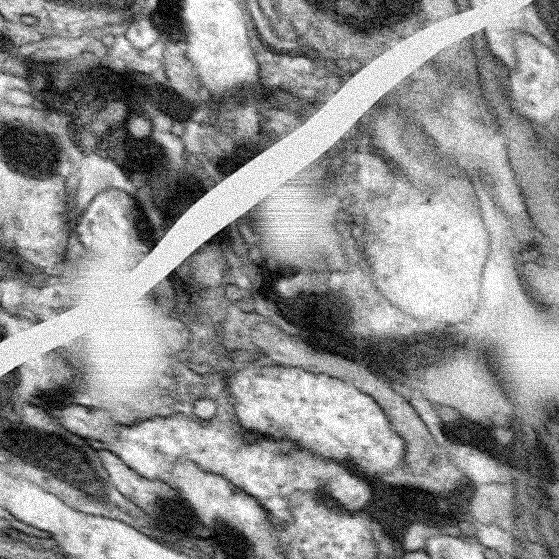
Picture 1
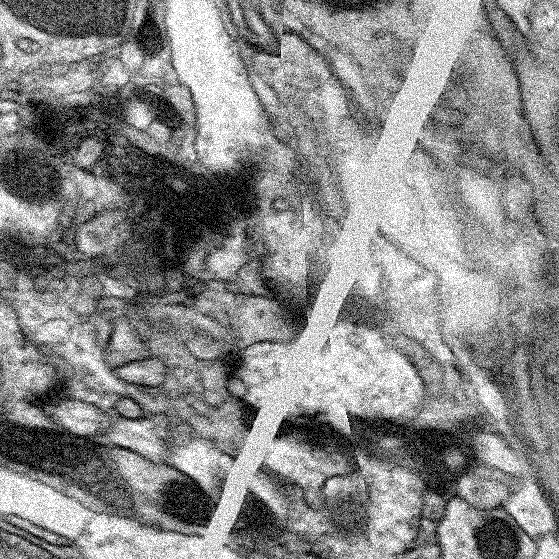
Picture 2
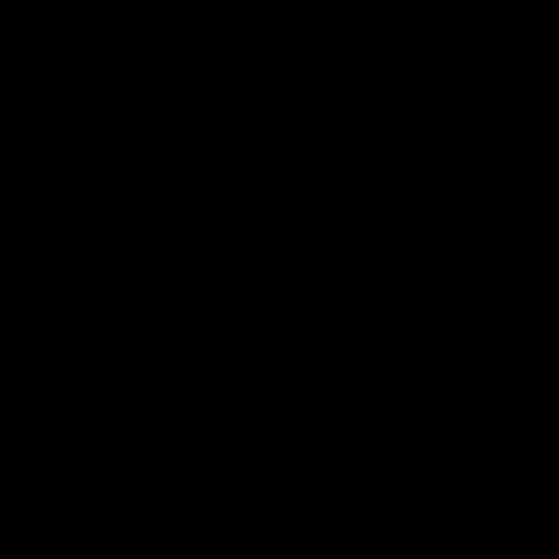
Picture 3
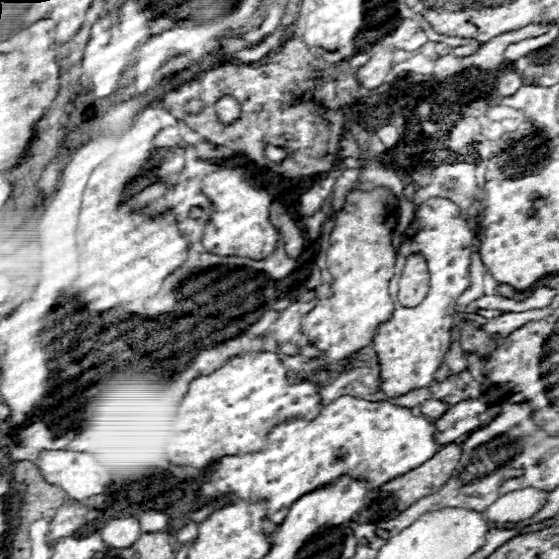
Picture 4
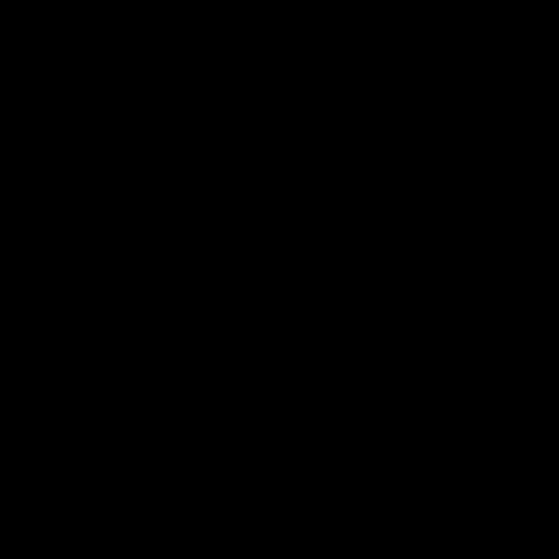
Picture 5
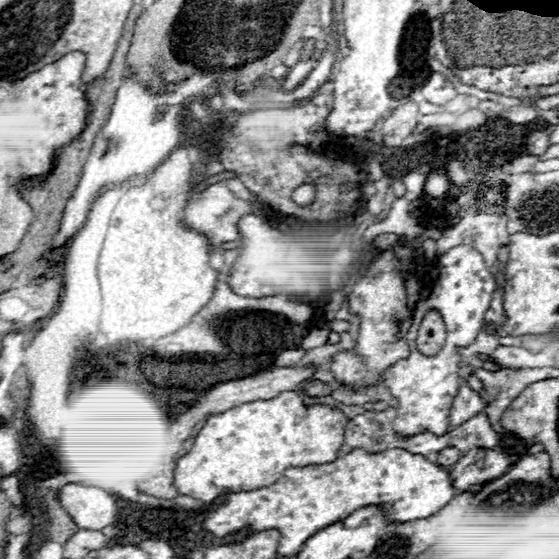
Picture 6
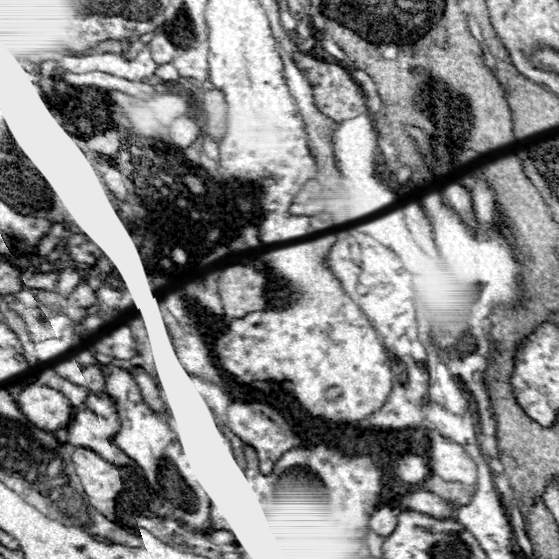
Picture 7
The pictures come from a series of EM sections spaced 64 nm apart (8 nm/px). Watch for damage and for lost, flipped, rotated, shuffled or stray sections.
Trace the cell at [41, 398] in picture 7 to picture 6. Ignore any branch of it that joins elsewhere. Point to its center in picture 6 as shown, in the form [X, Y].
[477, 467]

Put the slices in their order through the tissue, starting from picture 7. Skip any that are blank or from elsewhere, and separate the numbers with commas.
7, 2, 1, 6, 4

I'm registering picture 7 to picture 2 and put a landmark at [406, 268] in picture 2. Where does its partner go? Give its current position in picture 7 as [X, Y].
[385, 263]

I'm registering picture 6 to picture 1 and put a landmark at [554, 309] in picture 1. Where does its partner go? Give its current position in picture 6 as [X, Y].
[27, 328]

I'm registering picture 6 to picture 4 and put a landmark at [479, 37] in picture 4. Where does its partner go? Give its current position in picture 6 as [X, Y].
[509, 89]

